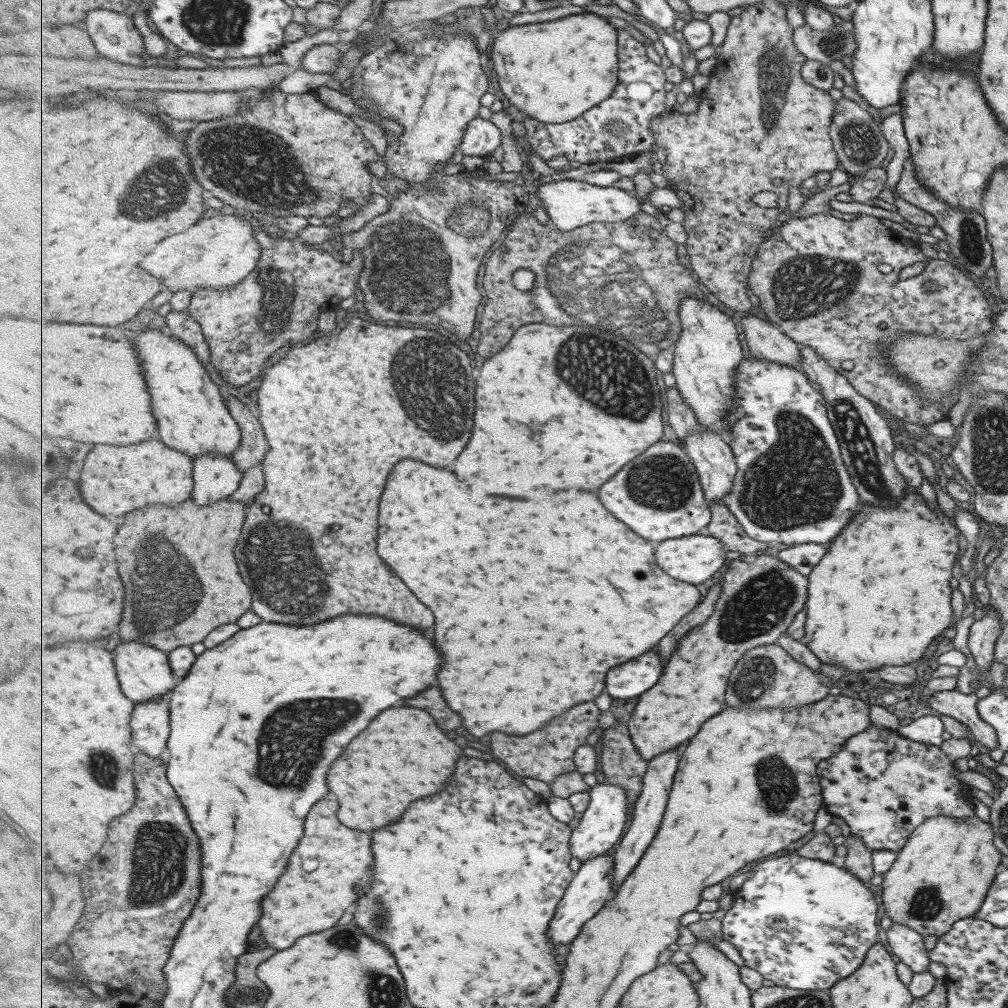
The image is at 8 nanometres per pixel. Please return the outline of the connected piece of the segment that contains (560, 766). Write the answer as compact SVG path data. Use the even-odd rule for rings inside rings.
M585 702L567 712L567 716L557 718L549 726L545 726L539 732L533 732L529 736L507 736L501 732L493 732L491 738L491 750L499 760L505 762L505 766L525 778L536 778L548 784L555 782L559 776L577 771L575 765L575 752L577 748L587 744L587 738L601 728L599 718L601 710L595 702Z

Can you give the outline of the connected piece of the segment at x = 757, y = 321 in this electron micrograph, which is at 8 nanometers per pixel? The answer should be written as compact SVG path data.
M751 315L737 319L740 328L743 328L745 344L752 358L779 362L783 366L801 370L801 353L797 341L760 317Z

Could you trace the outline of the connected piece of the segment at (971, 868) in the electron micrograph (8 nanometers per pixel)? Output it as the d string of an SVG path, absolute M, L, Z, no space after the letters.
M977 816L927 818L909 834L903 848L896 853L892 866L880 879L884 916L890 918L894 924L907 926L923 939L927 936L941 937L955 922L974 915L981 907L985 894L997 874L1000 858L999 850L993 846L993 830L990 824L981 822Z

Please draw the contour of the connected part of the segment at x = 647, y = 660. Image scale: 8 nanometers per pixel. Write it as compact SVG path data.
M651 650L643 654L643 658L635 658L627 662L607 676L607 692L613 698L641 697L647 690L653 688L661 680L665 670L663 658L659 650Z

